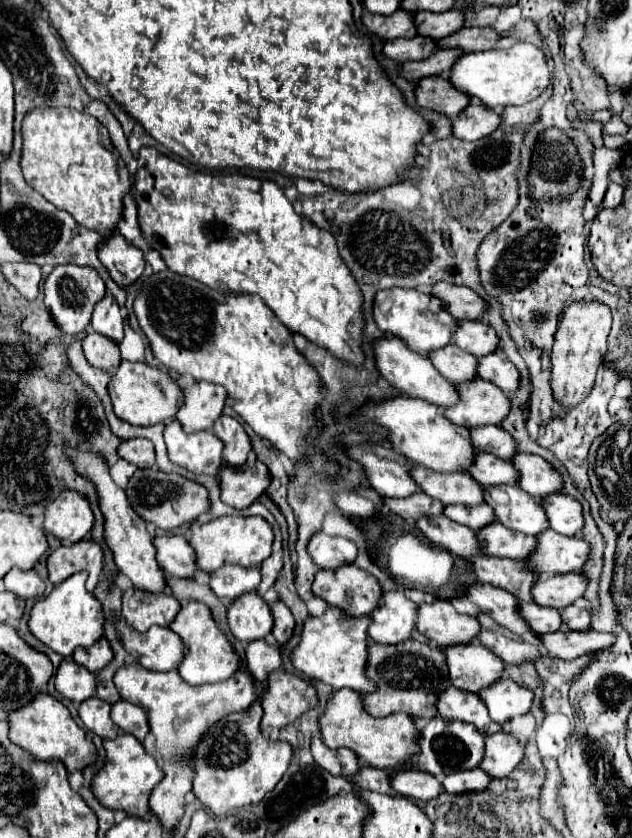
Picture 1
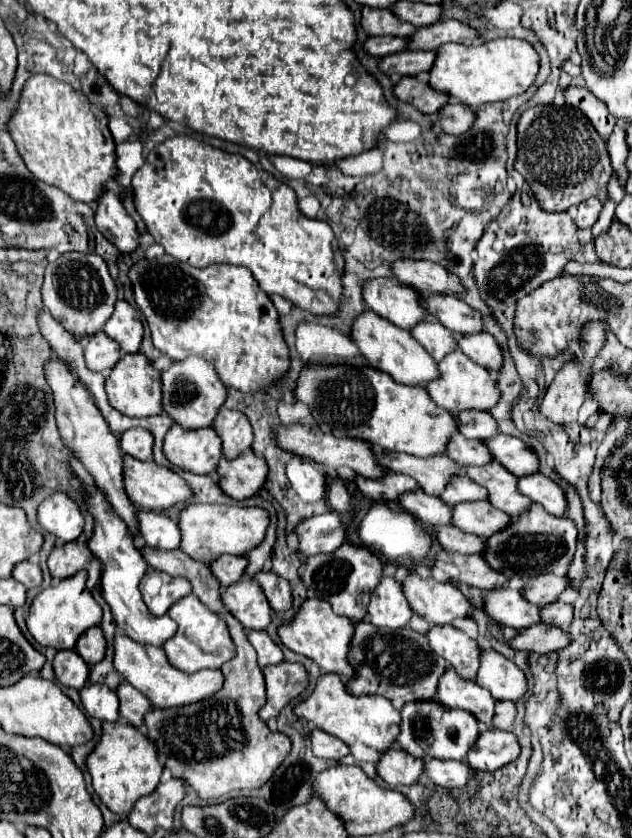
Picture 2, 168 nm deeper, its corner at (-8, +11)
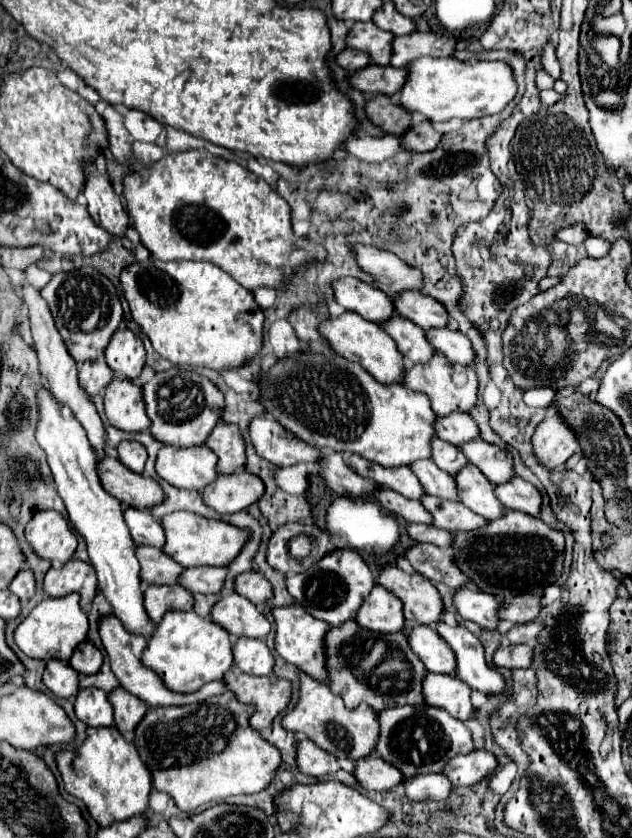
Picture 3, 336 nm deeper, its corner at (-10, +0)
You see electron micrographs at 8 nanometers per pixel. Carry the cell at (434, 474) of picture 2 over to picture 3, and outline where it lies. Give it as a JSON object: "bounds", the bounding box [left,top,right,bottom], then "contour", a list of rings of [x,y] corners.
{"bounds":[350,456,424,498],"contour":[[[352,456],[350,458],[350,468],[358,472],[360,476],[372,478],[376,484],[382,484],[384,488],[390,488],[406,498],[420,498],[424,494],[418,478],[408,466],[398,466],[398,468],[382,468],[380,464],[368,462],[362,456]]]}

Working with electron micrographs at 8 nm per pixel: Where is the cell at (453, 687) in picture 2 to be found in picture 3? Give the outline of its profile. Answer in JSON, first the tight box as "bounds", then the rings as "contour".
{"bounds":[422,674,474,720],"contour":[[[426,674],[422,680],[422,694],[428,706],[444,708],[458,720],[468,720],[474,712],[470,704],[470,688],[456,676]]]}

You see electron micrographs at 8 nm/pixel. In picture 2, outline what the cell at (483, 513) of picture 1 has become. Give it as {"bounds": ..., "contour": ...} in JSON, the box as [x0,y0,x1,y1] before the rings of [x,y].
{"bounds":[440,475,488,505],"contour":[[[462,475],[448,485],[448,489],[440,495],[440,499],[448,505],[458,505],[464,501],[488,501],[488,491]]]}

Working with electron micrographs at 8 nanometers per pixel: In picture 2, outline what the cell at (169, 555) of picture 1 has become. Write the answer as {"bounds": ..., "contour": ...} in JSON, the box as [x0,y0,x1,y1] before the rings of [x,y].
{"bounds":[138,511,180,549],"contour":[[[138,511],[140,537],[148,547],[154,549],[178,549],[180,547],[180,527],[176,521],[158,511]]]}

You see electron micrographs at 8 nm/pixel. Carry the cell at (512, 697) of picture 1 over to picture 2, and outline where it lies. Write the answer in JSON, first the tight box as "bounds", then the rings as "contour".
{"bounds":[476,649,528,701],"contour":[[[484,649],[480,655],[476,683],[488,689],[496,701],[518,701],[528,691],[526,675],[510,659],[492,649]]]}

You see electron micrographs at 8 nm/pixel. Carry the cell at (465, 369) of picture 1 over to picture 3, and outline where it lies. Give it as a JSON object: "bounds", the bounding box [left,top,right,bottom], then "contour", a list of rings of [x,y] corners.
{"bounds":[382,314,434,364],"contour":[[[396,314],[394,318],[382,322],[382,328],[392,336],[402,356],[408,358],[410,362],[418,364],[418,362],[428,362],[432,358],[434,348],[426,340],[424,330],[418,328],[412,320],[406,320]]]}

